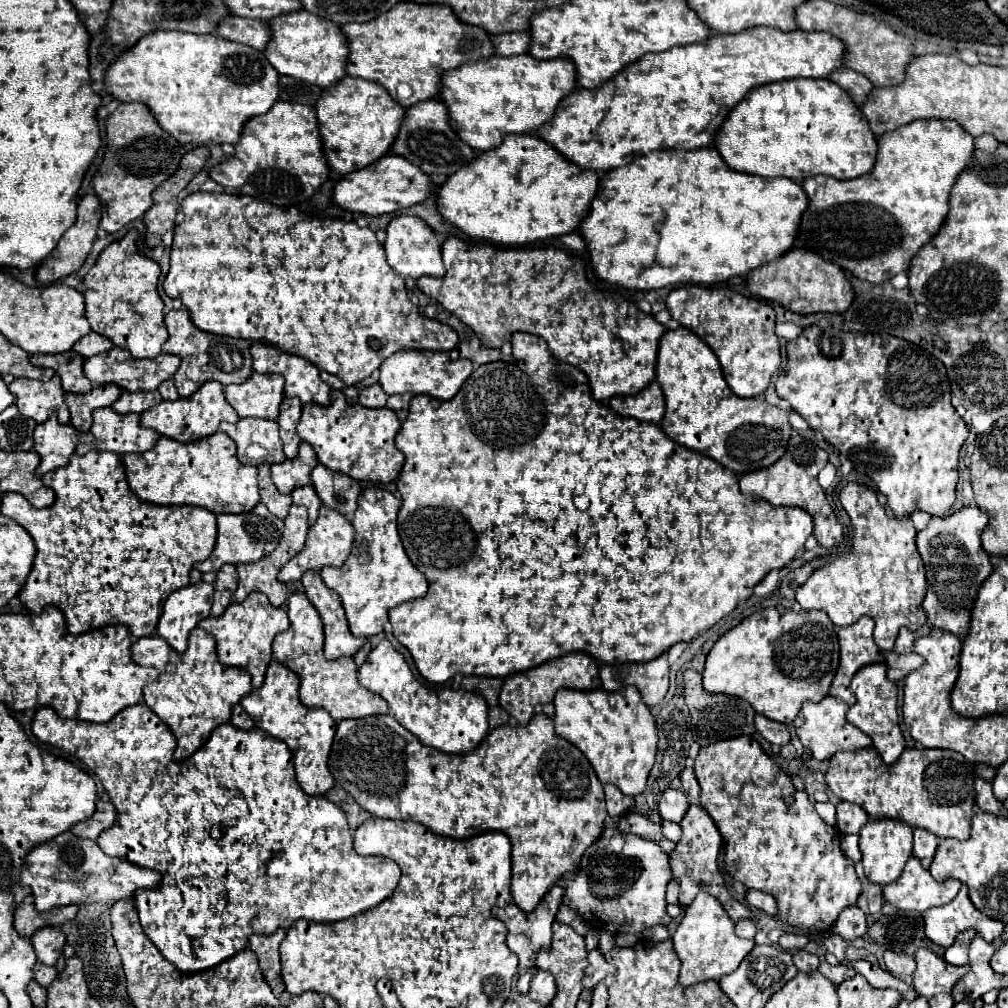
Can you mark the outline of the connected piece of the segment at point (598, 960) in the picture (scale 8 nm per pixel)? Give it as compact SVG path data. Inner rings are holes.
M592 949L588 953L588 967L586 967L586 979L582 981L584 987L594 987L598 981L602 981L606 975L614 973L614 967L604 959L604 955L598 949Z

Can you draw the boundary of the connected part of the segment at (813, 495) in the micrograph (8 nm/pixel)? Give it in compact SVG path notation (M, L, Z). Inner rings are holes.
M792 435L786 447L786 455L772 463L770 467L764 467L760 471L744 473L738 477L740 481L740 491L746 495L756 495L772 505L796 505L808 511L814 519L814 537L822 547L834 547L842 541L842 525L836 519L836 513L832 511L824 489L818 485L818 473L824 469L828 463L828 453L820 449L814 441L804 439L802 435Z

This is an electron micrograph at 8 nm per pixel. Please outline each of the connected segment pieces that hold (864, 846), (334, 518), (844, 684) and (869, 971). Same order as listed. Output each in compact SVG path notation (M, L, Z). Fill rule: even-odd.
M870 819L860 831L860 851L868 879L872 883L888 885L900 877L904 863L912 855L912 827L898 819Z
M320 507L320 515L316 519L316 523L308 529L308 537L306 537L306 545L304 549L290 559L290 563L286 563L280 573L278 573L278 579L280 581L296 581L302 577L304 571L308 569L316 569L320 571L322 567L326 565L334 565L334 567L342 567L344 561L348 559L350 551L352 551L352 543L354 543L354 527L352 523L340 515L338 511L332 511L328 507Z
M862 617L854 625L848 625L838 631L840 667L832 681L830 695L846 701L848 705L856 701L850 691L850 679L854 677L854 673L864 665L880 663L884 659L878 645L874 643L872 631L874 631L874 621L870 617Z
M844 961L844 965L854 969L860 975L864 975L868 979L868 983L872 987L876 987L876 989L888 989L888 987L898 989L906 1001L912 1001L912 999L918 997L916 991L912 989L912 985L908 985L904 979L892 975L890 971L886 971L886 969L878 967L878 965L872 965L870 961Z

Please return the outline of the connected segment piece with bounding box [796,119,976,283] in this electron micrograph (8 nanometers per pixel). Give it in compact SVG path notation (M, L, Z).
M924 119L878 139L878 161L868 175L840 181L816 175L802 183L810 207L802 215L798 247L832 261L854 277L886 283L910 269L910 259L948 217L950 189L974 157L974 137L956 121Z

